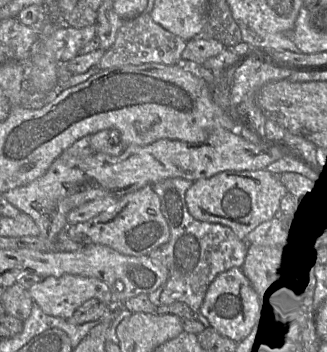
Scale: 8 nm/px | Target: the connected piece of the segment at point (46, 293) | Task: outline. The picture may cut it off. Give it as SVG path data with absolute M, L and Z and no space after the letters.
M71 274L49 276L33 284L28 292L33 302L45 314L65 320L91 298L114 306L110 288L105 282L95 277Z

